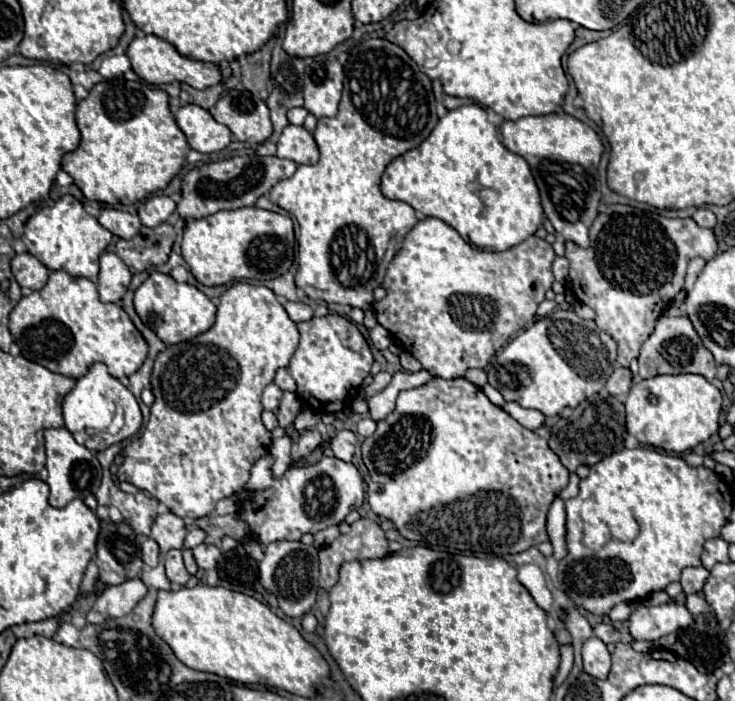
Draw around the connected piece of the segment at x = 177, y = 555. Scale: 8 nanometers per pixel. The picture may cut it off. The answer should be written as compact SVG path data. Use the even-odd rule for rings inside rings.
M170 550L166 554L166 576L172 584L184 586L188 582L190 574L186 572L184 562L182 562L182 550Z

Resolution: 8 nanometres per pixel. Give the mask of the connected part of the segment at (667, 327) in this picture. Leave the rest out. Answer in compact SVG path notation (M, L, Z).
M670 316L658 318L652 336L640 348L638 366L640 366L640 378L652 378L652 376L658 376L658 374L682 374L682 372L702 374L706 380L716 378L714 358L704 348L702 340L698 338L698 334L692 326L692 322L686 316L684 318L670 318Z

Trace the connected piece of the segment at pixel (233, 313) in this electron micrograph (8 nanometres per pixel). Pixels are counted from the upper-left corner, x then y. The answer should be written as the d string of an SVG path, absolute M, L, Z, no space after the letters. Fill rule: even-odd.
M234 282L218 302L214 326L182 344L168 346L158 354L152 372L152 392L156 396L150 406L150 422L138 438L138 448L124 448L124 462L116 476L146 490L152 498L166 504L170 512L182 518L202 518L214 512L218 500L234 496L250 478L250 468L266 456L272 436L262 424L262 390L274 380L278 368L286 368L298 348L296 322L286 316L276 294L266 286Z

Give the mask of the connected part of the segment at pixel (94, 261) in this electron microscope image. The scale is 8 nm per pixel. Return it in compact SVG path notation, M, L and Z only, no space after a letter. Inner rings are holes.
M62 196L54 206L40 208L26 222L22 242L28 252L36 256L48 270L64 270L78 278L98 280L98 258L110 244L112 234L98 224L98 220L86 214L84 206L74 196Z

